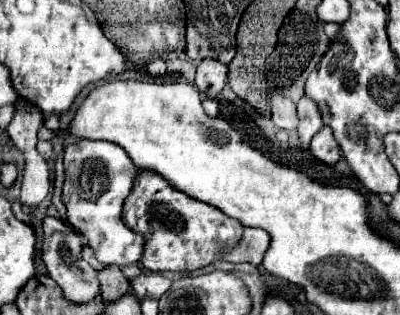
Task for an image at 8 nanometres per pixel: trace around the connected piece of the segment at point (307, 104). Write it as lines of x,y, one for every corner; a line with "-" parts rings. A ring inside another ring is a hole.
302,97
298,103
298,117
300,117
300,125
298,125
298,135
302,141
302,149
306,149
310,145
310,139
322,129
322,115
320,115
320,107
316,105
316,101
312,101
310,97

